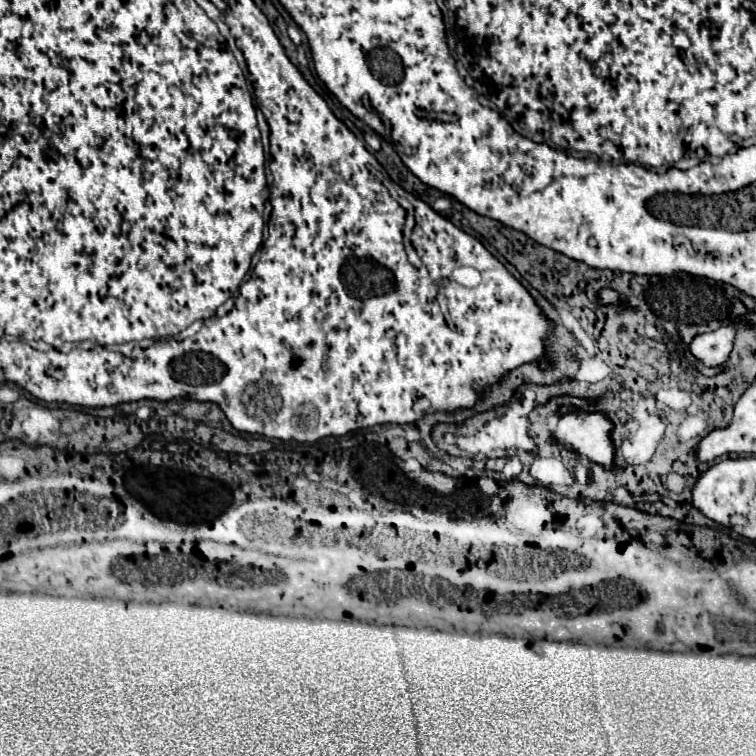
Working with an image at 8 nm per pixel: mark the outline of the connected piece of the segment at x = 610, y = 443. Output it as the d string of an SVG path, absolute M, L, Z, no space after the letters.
M560 406L558 422L552 430L552 442L566 446L570 452L584 456L586 460L602 466L604 470L614 470L614 440L612 440L614 424L612 420L596 410L580 410L576 406Z

